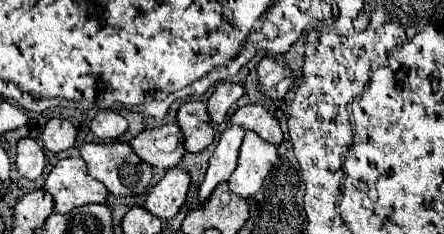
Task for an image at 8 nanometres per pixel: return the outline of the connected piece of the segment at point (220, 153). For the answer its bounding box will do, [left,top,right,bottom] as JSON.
[198,124,246,202]

